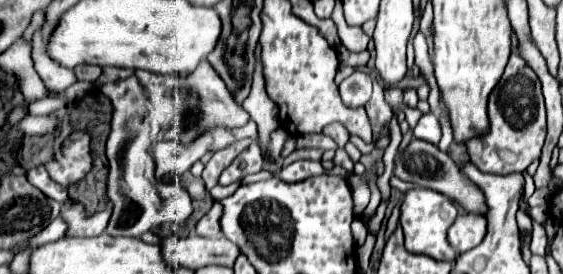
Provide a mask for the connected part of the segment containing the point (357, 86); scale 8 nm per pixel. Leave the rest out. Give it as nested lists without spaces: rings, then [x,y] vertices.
[[[354,72],[340,84],[340,96],[344,104],[348,104],[350,108],[364,106],[370,100],[370,94],[372,94],[372,80],[364,72]]]

